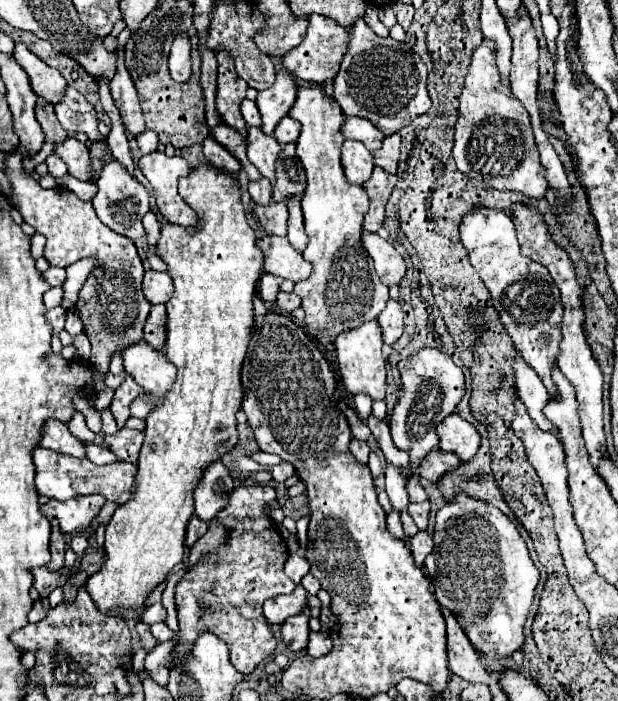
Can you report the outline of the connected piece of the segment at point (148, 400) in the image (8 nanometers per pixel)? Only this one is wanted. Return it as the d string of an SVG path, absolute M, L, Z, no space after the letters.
M145 340L129 344L123 354L123 368L143 386L149 394L131 406L131 416L145 418L155 408L175 382L175 366L163 360L163 352L151 348Z

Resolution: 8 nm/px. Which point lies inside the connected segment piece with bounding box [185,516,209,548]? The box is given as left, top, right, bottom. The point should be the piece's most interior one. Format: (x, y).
(196, 529)

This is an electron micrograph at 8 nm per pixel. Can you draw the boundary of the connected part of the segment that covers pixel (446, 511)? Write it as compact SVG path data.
M461 492L455 496L453 502L447 502L437 512L433 540L435 550L431 552L431 556L427 556L425 568L431 584L435 586L435 598L439 606L453 612L475 650L483 654L493 654L499 660L509 658L515 650L523 646L523 624L533 602L535 586L539 582L539 570L531 562L525 540L517 532L515 524L511 524L509 518L491 504L477 502Z

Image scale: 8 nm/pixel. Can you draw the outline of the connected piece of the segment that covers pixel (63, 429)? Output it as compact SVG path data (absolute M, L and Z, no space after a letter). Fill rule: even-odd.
M47 420L45 426L43 426L43 436L41 436L41 442L39 442L43 448L51 448L55 452L63 452L63 454L69 454L69 456L75 456L75 458L85 458L85 444L81 440L77 440L67 424L59 422L59 420Z

